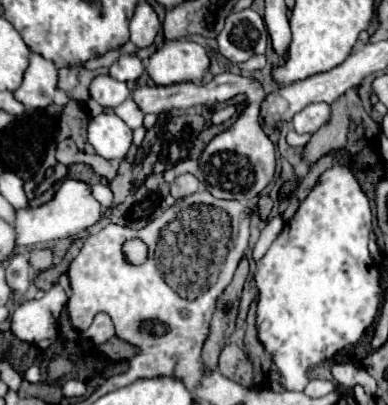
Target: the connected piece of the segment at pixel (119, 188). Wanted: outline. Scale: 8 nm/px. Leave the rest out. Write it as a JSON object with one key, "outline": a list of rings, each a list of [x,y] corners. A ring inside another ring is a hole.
{"outline":[[[122,161],[120,163],[120,169],[118,169],[118,175],[110,181],[110,191],[114,193],[112,207],[120,205],[130,195],[130,187],[132,187],[130,175],[132,175],[132,165],[128,161]]]}

